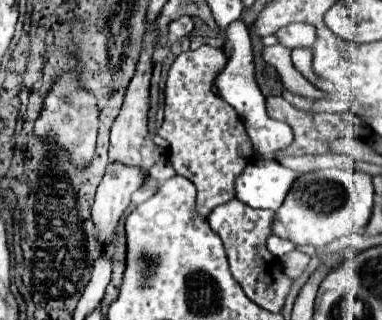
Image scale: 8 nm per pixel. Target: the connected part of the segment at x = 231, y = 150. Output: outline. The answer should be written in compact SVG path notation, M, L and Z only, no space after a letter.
M210 45L182 52L168 72L164 124L158 130L158 134L170 142L168 158L174 170L196 186L196 210L202 216L208 216L218 204L234 198L234 180L254 156L250 138L236 110L210 90L214 74L225 66L222 49Z

